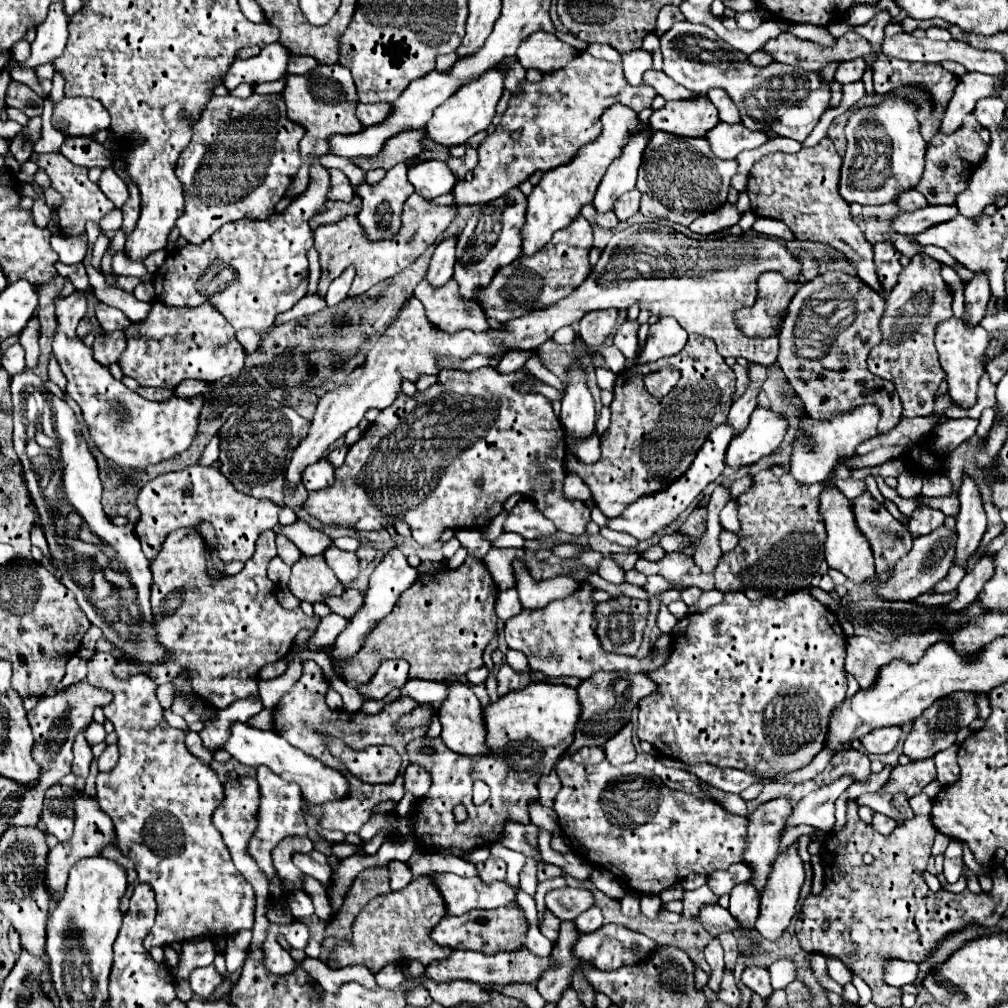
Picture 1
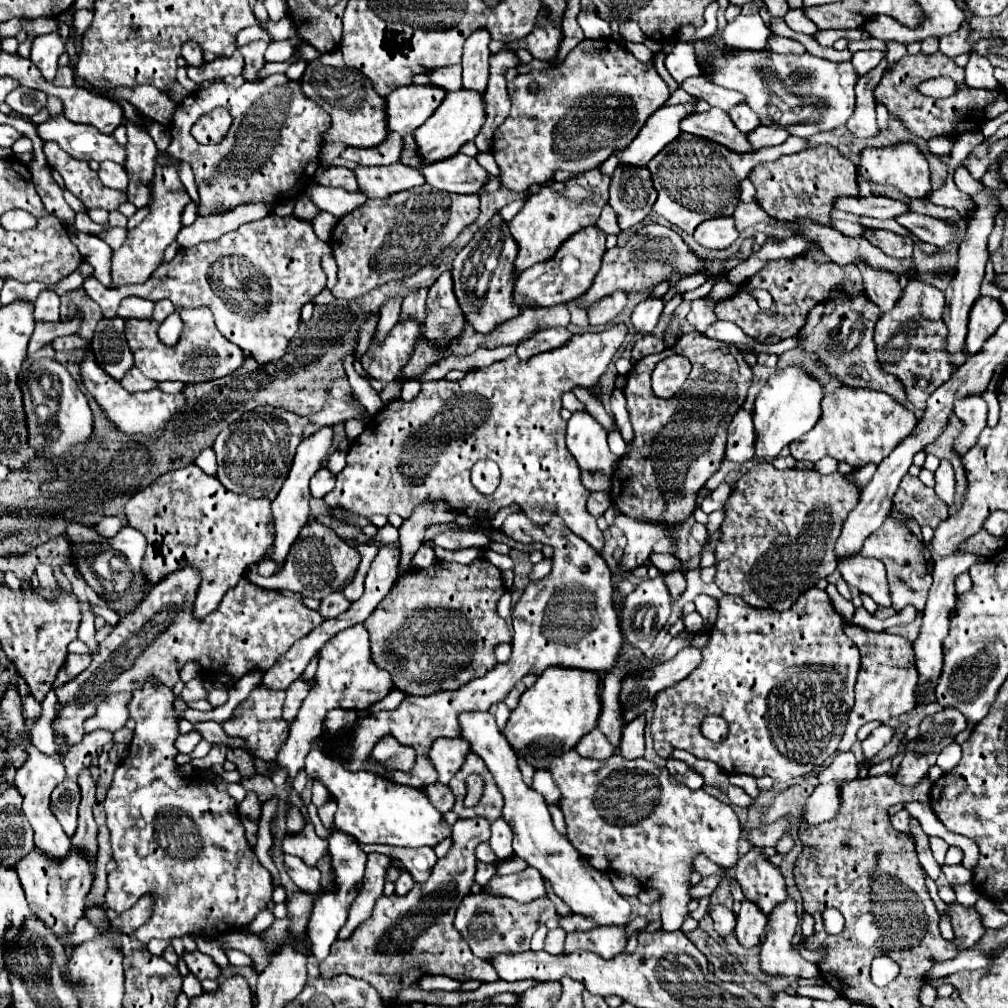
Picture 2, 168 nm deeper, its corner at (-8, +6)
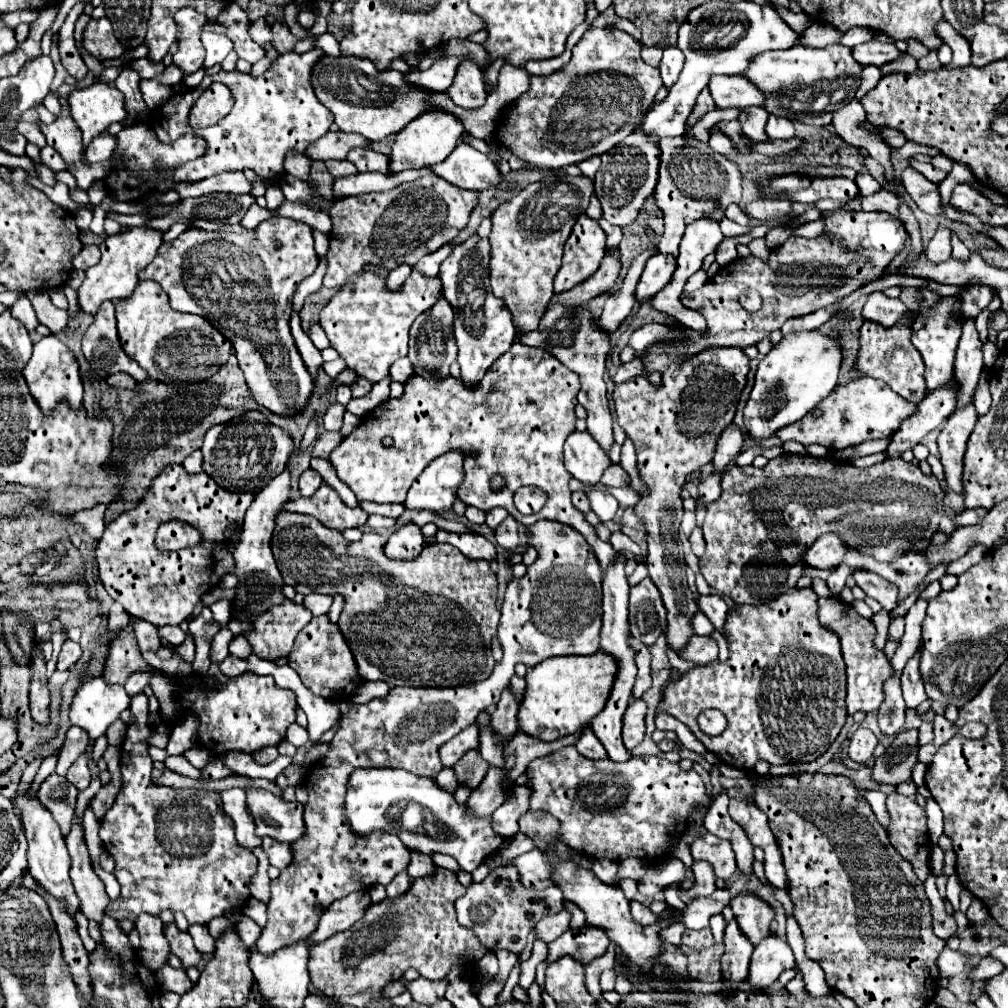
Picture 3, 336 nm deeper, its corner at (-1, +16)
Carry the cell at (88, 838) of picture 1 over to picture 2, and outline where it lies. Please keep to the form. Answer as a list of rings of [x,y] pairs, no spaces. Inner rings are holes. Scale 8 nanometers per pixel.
[[[32,850],[26,858],[22,858],[22,862],[18,862],[16,874],[26,892],[30,910],[42,922],[46,922],[46,926],[56,936],[64,938],[66,952],[72,952],[76,948],[76,944],[68,942],[66,934],[72,932],[74,924],[84,916],[84,900],[86,900],[86,896],[92,888],[92,880],[94,880],[86,858],[82,858],[82,854],[78,854],[78,850],[70,850],[66,860],[62,860],[62,866],[54,866],[54,862],[46,862],[46,858],[42,858],[42,854],[38,854],[38,850]]]

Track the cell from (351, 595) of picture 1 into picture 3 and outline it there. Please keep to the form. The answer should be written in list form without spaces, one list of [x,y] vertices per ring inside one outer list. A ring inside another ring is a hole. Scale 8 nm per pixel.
[[[309,594],[309,596],[305,596],[303,606],[309,608],[309,610],[313,612],[313,616],[321,616],[321,614],[327,614],[331,602],[333,602],[333,596],[325,596],[325,594]]]

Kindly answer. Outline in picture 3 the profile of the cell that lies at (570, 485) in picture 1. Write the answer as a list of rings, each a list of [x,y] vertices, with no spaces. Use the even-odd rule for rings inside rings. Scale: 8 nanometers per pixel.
[[[613,464],[603,472],[601,482],[607,484],[607,486],[627,486],[629,484],[629,474],[625,470],[621,470],[617,464]]]

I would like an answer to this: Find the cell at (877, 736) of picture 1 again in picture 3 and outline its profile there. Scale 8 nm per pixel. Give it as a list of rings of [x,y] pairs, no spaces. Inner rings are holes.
[[[859,728],[853,732],[851,736],[851,744],[849,744],[849,758],[855,760],[855,762],[867,762],[877,746],[877,736],[867,730],[867,728]]]

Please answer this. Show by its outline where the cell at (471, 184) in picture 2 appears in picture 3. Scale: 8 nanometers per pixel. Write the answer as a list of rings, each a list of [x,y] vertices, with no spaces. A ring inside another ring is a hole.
[[[459,142],[447,160],[431,166],[433,174],[465,190],[485,190],[501,180],[497,166],[479,150]]]

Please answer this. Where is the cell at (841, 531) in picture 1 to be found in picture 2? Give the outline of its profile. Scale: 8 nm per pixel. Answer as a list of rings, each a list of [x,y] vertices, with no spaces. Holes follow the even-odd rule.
[[[858,554],[854,558],[848,558],[846,562],[838,562],[838,570],[842,578],[848,582],[848,586],[860,590],[862,594],[868,594],[878,606],[892,606],[886,568],[882,566],[882,562],[874,558],[868,560]]]

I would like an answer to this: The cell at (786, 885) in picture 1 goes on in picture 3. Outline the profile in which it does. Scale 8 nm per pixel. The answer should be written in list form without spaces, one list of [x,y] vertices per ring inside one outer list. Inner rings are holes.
[[[777,934],[767,936],[767,940],[761,940],[755,946],[755,952],[751,956],[749,982],[755,988],[765,990],[787,968],[795,968],[795,956],[791,946],[787,944],[787,940],[779,938]]]

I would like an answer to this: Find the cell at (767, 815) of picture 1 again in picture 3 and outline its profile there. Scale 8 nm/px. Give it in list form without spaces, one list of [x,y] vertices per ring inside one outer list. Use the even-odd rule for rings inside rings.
[[[751,892],[737,894],[731,900],[731,908],[733,908],[733,914],[739,922],[741,932],[755,946],[759,944],[759,940],[763,940],[765,936],[771,934],[769,924],[775,918],[775,910],[765,900],[761,900],[757,894],[751,894]]]

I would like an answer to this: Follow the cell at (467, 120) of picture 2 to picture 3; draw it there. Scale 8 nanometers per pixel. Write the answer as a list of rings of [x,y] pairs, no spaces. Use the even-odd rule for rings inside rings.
[[[423,112],[423,116],[417,116],[411,124],[407,124],[403,128],[403,132],[397,134],[397,140],[395,140],[391,156],[389,156],[391,172],[439,164],[453,152],[453,148],[461,140],[463,132],[465,132],[463,122],[459,122],[457,116],[451,116],[449,112]]]

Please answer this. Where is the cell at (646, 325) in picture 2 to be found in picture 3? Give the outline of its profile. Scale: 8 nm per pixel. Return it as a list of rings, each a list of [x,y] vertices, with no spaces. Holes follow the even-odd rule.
[[[653,254],[647,264],[645,264],[645,270],[639,278],[639,284],[637,284],[637,300],[643,304],[643,300],[647,300],[647,296],[655,296],[655,292],[663,290],[671,276],[675,272],[675,260],[669,258],[669,256],[663,256],[663,254]]]

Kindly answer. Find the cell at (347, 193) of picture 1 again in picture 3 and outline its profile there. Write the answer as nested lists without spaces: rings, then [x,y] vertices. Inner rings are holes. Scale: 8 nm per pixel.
[[[327,160],[325,162],[331,176],[351,176],[357,174],[357,168],[349,160]]]

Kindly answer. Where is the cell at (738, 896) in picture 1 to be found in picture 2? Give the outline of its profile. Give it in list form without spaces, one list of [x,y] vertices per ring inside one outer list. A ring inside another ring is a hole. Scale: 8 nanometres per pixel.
[[[742,902],[742,910],[738,914],[738,924],[734,928],[738,942],[744,948],[752,948],[760,944],[760,936],[766,928],[766,916],[760,914],[758,906],[754,906],[752,902]]]

